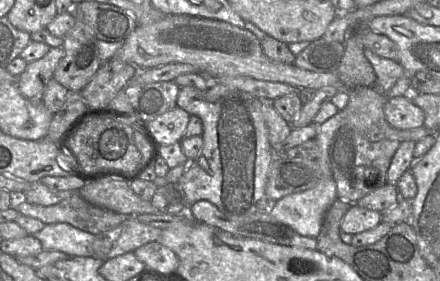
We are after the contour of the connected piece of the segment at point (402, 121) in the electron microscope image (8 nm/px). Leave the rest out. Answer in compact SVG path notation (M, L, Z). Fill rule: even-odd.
M409 97L388 98L384 115L388 124L398 130L415 130L424 126L424 111Z

